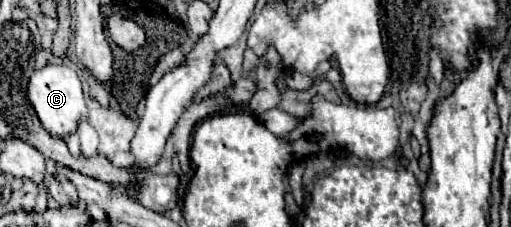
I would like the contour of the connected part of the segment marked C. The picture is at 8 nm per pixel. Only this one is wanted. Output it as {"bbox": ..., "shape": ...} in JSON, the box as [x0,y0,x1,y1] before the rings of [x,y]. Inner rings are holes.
{"bbox":[28,65,88,141],"shape":[[[46,65],[40,71],[34,71],[34,75],[30,77],[30,83],[28,83],[28,99],[30,99],[32,107],[36,109],[38,119],[42,121],[44,129],[56,139],[66,141],[68,135],[76,133],[78,123],[82,119],[88,119],[88,109],[86,109],[80,79],[78,79],[76,71],[66,65]]]}

